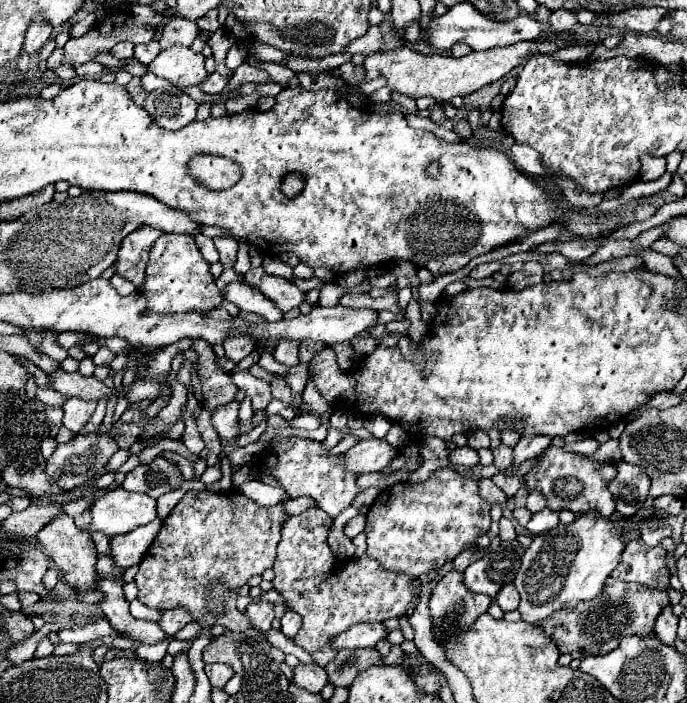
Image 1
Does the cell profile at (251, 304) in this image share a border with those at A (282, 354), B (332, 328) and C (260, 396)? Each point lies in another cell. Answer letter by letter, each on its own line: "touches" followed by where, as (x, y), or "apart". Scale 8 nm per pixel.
A: apart
B: touches (274, 321)
C: apart

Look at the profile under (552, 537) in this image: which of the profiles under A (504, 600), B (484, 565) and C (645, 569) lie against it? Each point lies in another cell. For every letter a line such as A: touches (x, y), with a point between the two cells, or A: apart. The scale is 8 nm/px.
A: touches (518, 593)
B: touches (519, 565)
C: touches (619, 561)

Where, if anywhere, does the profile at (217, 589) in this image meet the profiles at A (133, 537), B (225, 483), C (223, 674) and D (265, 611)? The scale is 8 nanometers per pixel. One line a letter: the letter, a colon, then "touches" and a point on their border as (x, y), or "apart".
A: touches (152, 542)
B: touches (219, 492)
C: apart
D: touches (249, 620)

